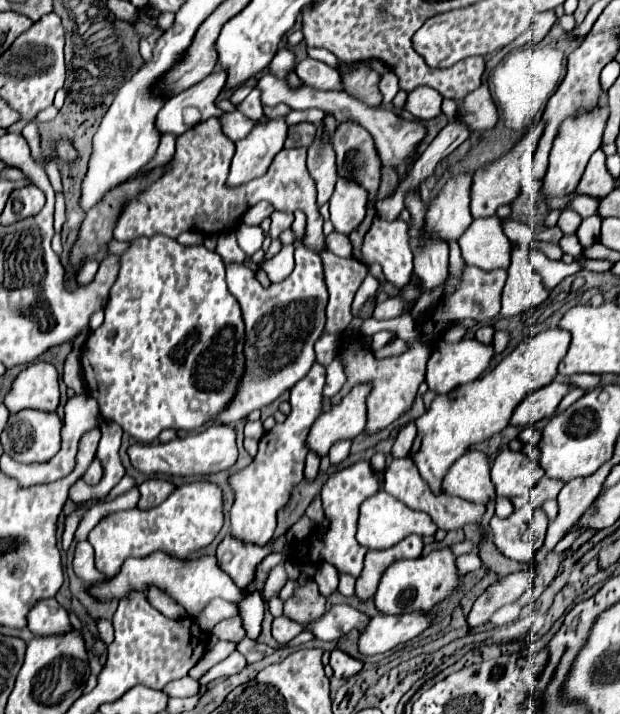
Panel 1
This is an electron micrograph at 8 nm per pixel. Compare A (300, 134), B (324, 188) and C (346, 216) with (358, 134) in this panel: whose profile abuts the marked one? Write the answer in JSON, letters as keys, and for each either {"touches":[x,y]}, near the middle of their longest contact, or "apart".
{"A":"apart","B":{"touches":[335,157]},"C":{"touches":[358,183]}}

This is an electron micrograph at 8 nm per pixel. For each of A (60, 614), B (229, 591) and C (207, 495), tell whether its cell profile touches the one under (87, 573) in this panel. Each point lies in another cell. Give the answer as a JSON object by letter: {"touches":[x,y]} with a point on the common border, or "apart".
{"A":"apart","B":{"touches":[95,582]},"C":{"touches":[93,559]}}

